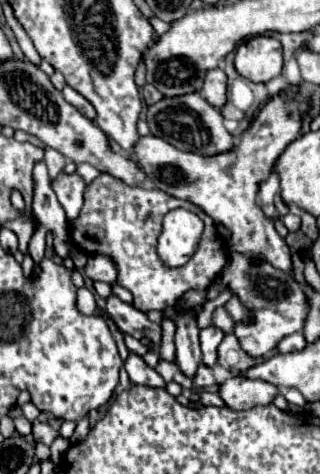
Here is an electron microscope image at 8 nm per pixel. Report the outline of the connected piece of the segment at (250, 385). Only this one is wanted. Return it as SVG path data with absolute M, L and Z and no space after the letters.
M232 376L224 384L220 384L218 394L226 402L228 408L248 410L258 404L262 404L262 406L270 404L274 400L274 396L278 394L278 388L268 382L252 380L246 376Z

